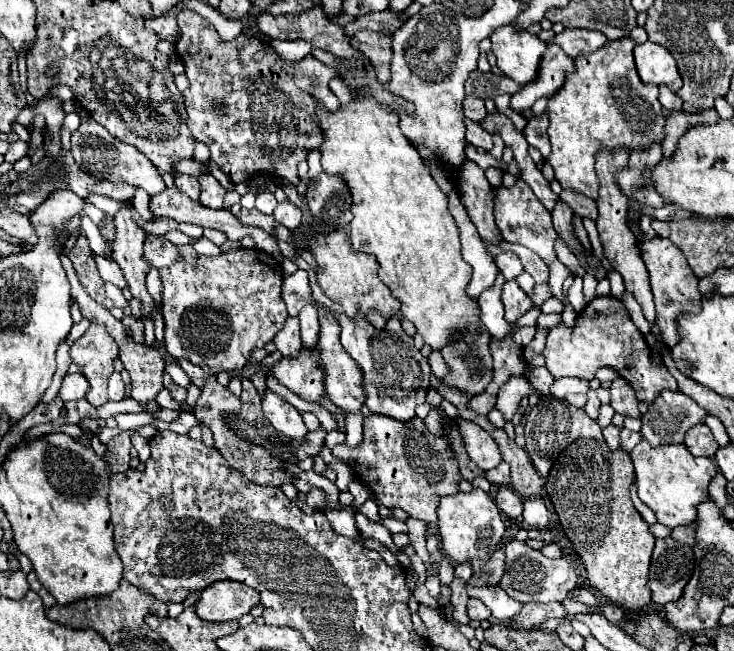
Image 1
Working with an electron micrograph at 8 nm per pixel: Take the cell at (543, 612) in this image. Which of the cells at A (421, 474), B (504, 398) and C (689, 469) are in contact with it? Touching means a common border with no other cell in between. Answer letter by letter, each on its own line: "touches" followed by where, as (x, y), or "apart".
A: apart
B: apart
C: apart

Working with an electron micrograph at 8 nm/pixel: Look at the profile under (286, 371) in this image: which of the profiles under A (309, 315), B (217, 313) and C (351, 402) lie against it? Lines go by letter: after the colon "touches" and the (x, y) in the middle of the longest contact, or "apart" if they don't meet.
A: touches (308, 351)
B: apart
C: touches (323, 369)

